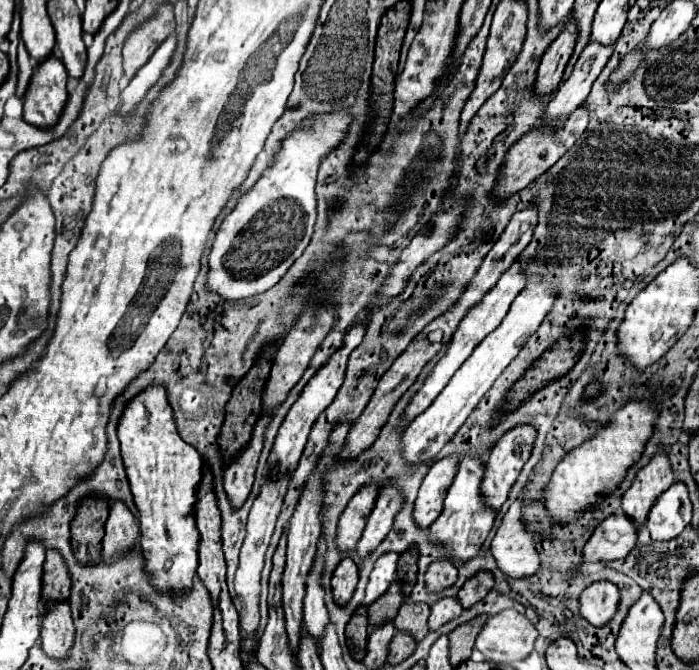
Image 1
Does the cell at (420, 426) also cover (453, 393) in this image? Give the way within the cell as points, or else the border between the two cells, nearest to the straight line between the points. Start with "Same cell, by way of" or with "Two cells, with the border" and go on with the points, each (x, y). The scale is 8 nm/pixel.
Same cell, by way of (441, 410)

